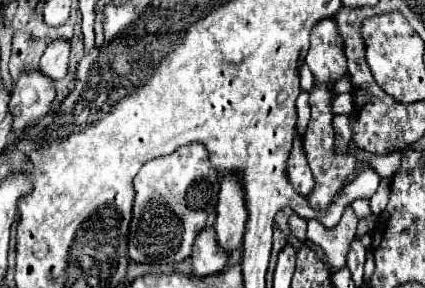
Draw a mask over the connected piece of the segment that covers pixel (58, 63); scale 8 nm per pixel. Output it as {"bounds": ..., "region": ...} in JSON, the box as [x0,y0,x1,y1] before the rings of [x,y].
{"bounds":[39,38,71,80],"region":[[[57,38],[47,46],[45,54],[41,56],[39,66],[53,80],[65,78],[67,68],[69,68],[69,48],[71,46],[69,46],[69,42],[65,38]]]}

